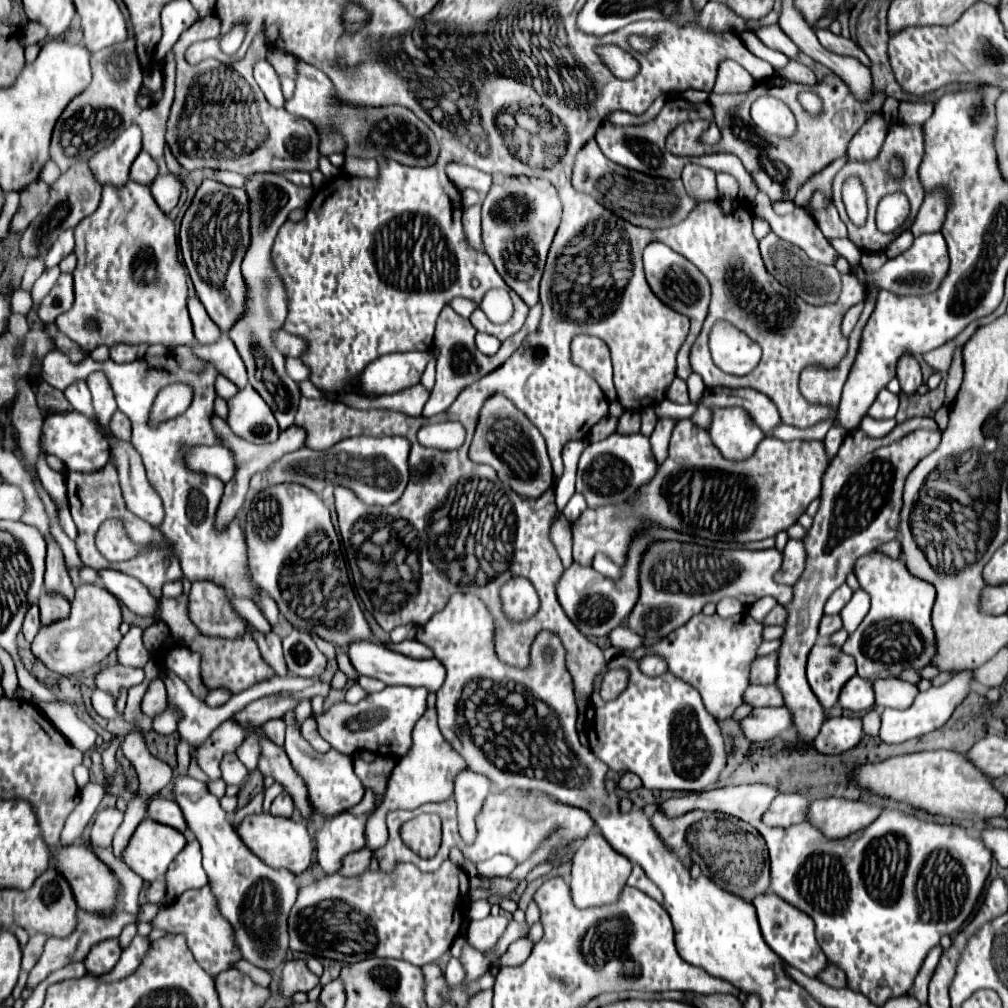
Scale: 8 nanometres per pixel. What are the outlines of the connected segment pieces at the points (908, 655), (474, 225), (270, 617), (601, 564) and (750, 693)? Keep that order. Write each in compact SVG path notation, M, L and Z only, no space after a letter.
M880 550L862 556L856 562L854 574L862 590L870 596L868 614L860 622L858 630L850 634L842 646L842 652L854 656L858 676L872 680L872 676L880 670L890 670L892 674L898 674L908 668L920 670L928 666L936 650L930 622L930 612L936 600L934 586L910 574L904 560L894 560Z
M480 204L464 208L462 224L464 224L464 230L466 230L468 242L474 248L482 248L482 238L480 238Z
M262 590L258 592L258 602L260 602L260 606L262 606L262 612L264 612L266 620L268 620L272 626L276 626L276 622L278 622L278 608L276 608L276 602L274 602L268 594L264 594Z
M596 554L592 560L592 568L612 580L616 580L620 576L620 566L616 566L606 554Z
M774 684L748 686L744 692L744 704L750 704L752 708L762 708L762 706L782 706L784 700L780 696L780 690Z

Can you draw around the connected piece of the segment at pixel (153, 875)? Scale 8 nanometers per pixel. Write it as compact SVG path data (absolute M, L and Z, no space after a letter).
M144 818L122 852L124 864L146 882L162 880L170 862L186 846L186 836L164 824Z

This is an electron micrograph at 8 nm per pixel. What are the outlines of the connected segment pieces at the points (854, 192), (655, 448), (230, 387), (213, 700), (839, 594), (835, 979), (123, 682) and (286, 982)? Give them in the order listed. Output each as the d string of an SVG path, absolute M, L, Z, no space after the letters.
M850 178L843 185L842 194L850 220L857 226L863 225L867 218L867 201L862 184L856 178Z
M662 418L658 420L652 436L650 436L650 444L652 444L652 454L656 458L656 464L662 464L666 460L666 450L668 450L668 440L670 440L670 434L672 434L672 428L674 428L676 420L668 420L668 418Z
M218 376L214 386L216 386L216 394L218 394L218 396L222 396L222 398L230 398L232 394L236 394L236 392L238 392L238 388L236 388L228 378L224 378L224 376Z
M216 688L216 690L212 690L212 692L206 696L206 702L208 702L208 706L220 706L220 704L224 704L230 696L232 696L232 694L230 694L228 690Z
M842 584L842 586L828 598L828 602L826 602L826 606L824 606L824 614L838 614L850 598L852 598L852 590L850 590L846 584Z
M828 964L828 968L818 978L824 980L828 986L834 986L834 988L844 988L846 986L844 972L840 972L840 968L836 968L834 964Z
M110 664L96 676L96 684L100 690L108 692L114 700L118 700L122 688L132 688L144 680L142 668L126 668L122 664Z
M288 960L282 970L282 996L292 998L294 992L308 992L318 986L318 976L312 974L304 960Z

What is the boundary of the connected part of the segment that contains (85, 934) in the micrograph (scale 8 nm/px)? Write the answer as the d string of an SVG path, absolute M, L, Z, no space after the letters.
M116 896L116 908L110 914L92 914L88 910L78 910L76 918L78 924L74 928L74 932L66 938L48 938L44 944L44 952L40 956L40 960L36 962L36 966L32 968L30 976L28 976L28 988L36 988L38 982L42 982L50 972L54 972L56 968L64 968L70 962L80 962L86 958L86 954L90 952L90 948L94 944L98 944L100 940L108 940L108 938L118 938L126 924L137 923L137 915L124 912L122 904L120 904L122 896Z

